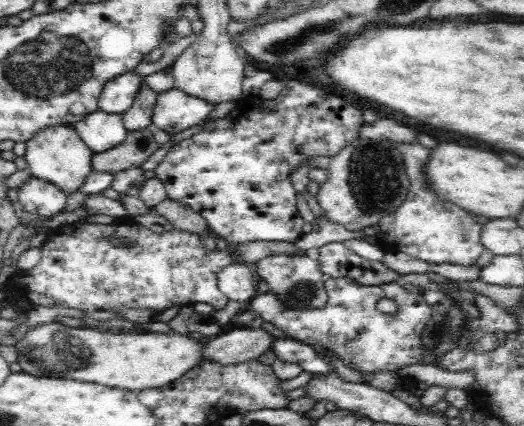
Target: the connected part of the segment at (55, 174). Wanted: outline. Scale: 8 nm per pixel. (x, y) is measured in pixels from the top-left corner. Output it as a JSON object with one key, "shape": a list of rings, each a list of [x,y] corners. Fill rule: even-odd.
{"shape":[[[73,126],[40,130],[25,144],[24,158],[28,163],[31,176],[56,186],[58,190],[62,190],[68,195],[78,192],[84,181],[87,180],[87,174],[92,172],[91,156],[93,152],[86,146]]]}

